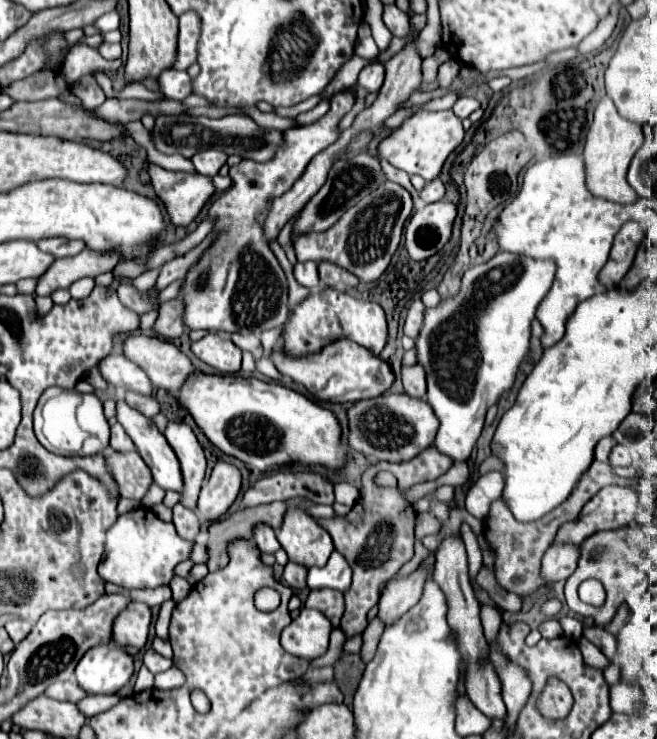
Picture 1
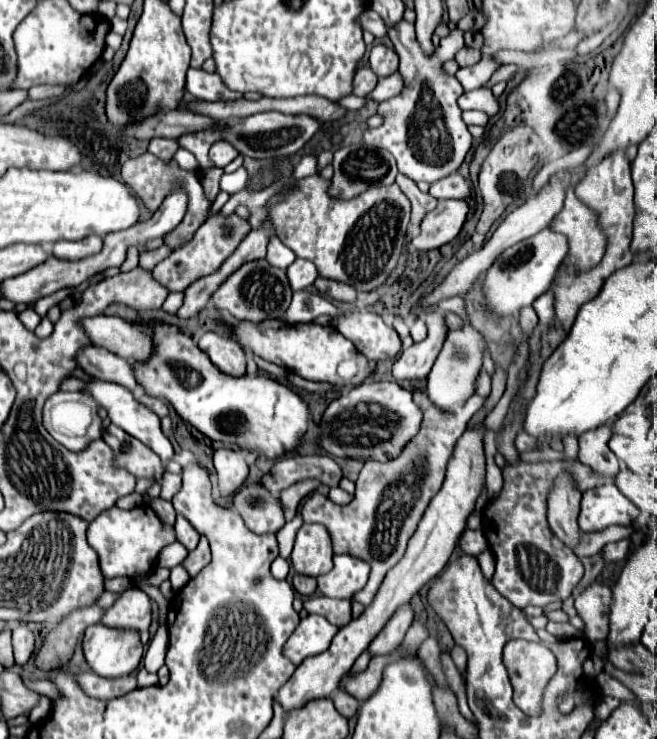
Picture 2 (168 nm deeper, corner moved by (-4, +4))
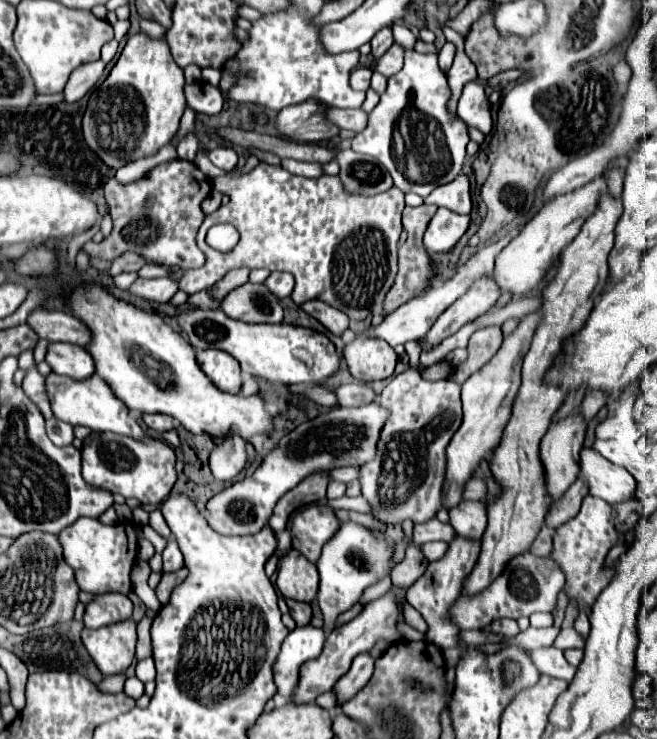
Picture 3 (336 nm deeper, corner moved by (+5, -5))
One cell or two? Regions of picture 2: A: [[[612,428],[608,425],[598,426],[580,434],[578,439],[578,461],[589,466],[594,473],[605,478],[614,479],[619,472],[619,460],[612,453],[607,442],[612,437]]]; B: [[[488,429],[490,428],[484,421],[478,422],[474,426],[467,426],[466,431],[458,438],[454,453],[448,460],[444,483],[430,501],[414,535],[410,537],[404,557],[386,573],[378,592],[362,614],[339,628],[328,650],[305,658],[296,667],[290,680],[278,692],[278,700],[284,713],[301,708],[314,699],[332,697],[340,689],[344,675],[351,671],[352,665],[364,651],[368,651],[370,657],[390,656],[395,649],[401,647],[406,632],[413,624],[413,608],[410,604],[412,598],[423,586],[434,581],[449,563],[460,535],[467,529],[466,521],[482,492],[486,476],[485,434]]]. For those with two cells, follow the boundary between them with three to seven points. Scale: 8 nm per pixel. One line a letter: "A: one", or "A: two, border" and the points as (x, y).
A: one
B: two, border (409, 604), (405, 603), (402, 605), (389, 618), (371, 640), (366, 648), (367, 650)

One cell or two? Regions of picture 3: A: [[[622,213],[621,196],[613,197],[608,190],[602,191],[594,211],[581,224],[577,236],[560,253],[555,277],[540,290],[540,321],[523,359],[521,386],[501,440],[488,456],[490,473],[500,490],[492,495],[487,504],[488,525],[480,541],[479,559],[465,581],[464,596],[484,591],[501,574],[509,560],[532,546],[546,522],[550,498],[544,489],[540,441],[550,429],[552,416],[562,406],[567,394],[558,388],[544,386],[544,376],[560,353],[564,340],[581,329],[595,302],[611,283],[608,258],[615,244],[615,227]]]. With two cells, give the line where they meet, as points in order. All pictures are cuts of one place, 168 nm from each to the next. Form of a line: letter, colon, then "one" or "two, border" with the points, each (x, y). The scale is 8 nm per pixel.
A: one

